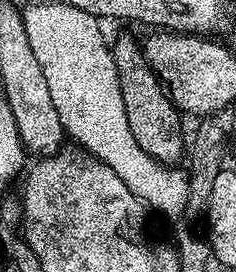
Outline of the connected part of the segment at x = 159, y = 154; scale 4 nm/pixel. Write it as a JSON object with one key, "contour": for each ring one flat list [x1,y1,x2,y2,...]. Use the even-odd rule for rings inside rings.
{"contour":[[124,32,110,44,112,57,114,58,114,70,118,70,118,86,122,90,122,106,126,106,126,122,130,122,130,134,134,134,134,142,146,150,155,160,159,160,165,166,177,163,176,159,186,152,186,136,180,133,181,113,178,111,172,99,168,96,168,89,160,83,154,74,150,62,144,57,144,50,139,39,135,40,130,33]]}

